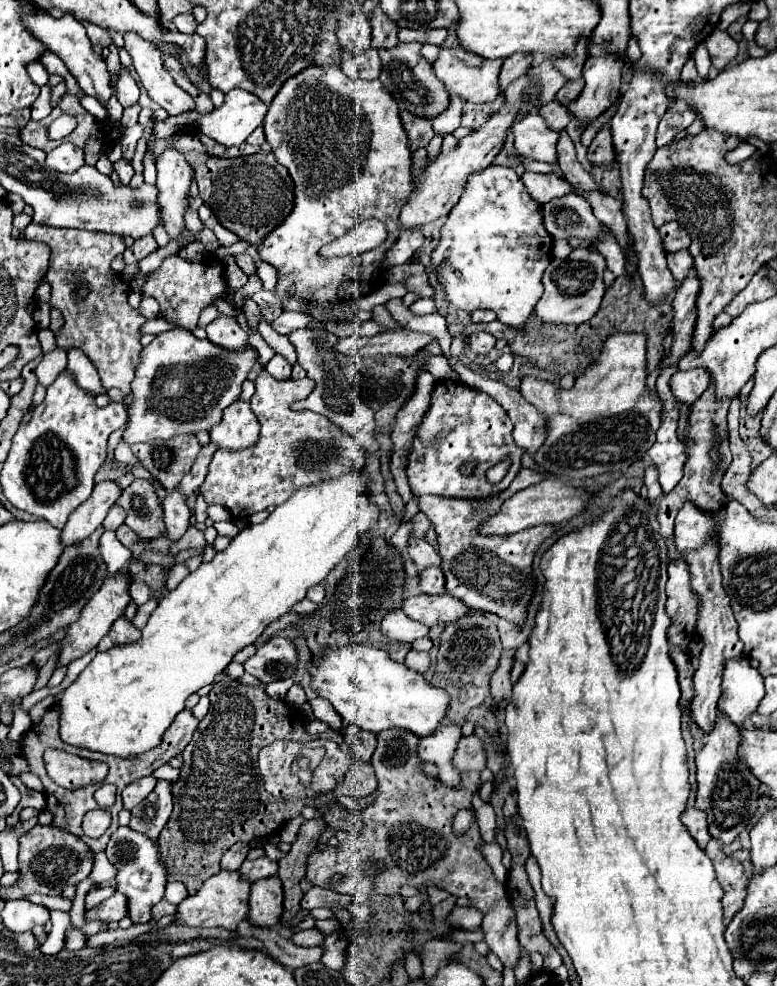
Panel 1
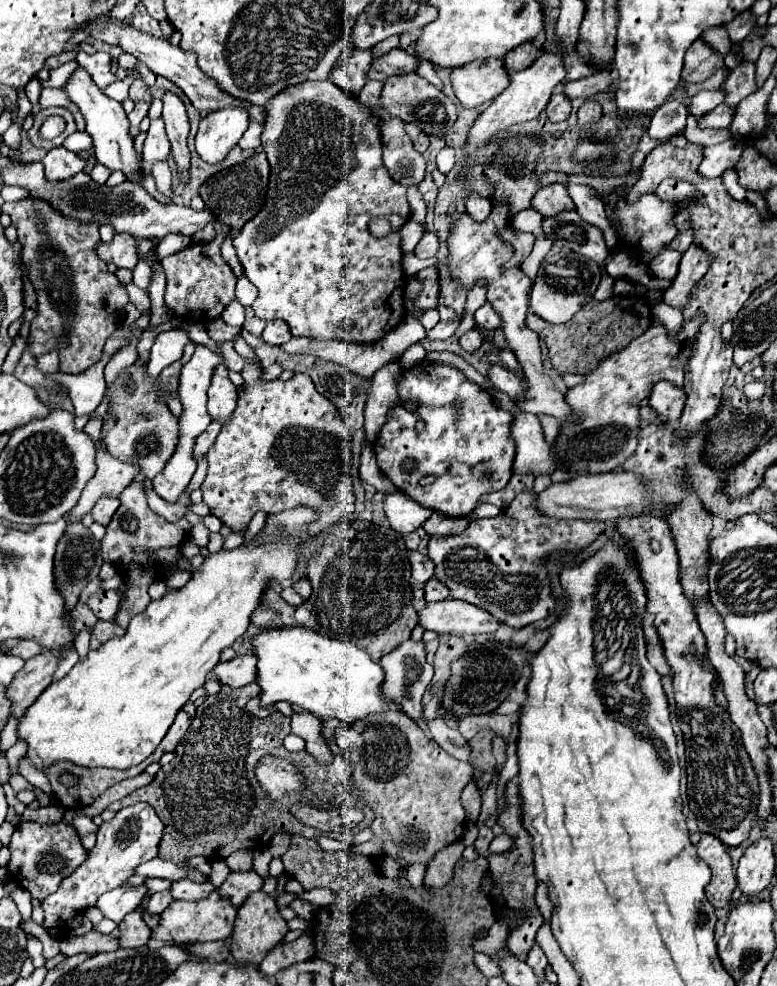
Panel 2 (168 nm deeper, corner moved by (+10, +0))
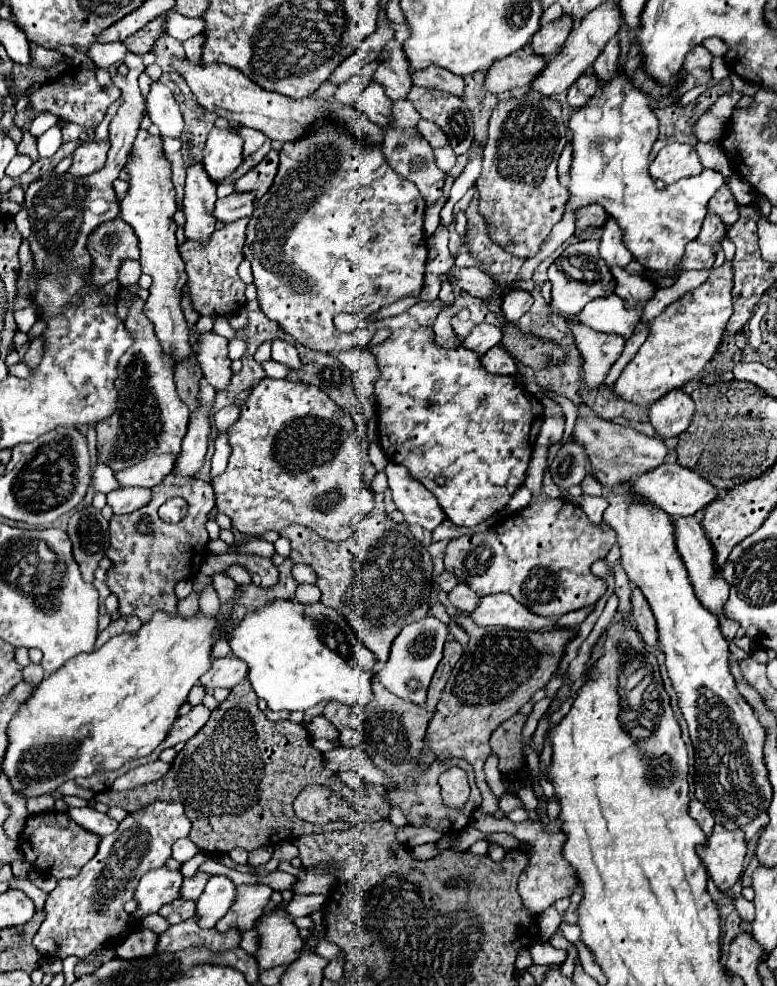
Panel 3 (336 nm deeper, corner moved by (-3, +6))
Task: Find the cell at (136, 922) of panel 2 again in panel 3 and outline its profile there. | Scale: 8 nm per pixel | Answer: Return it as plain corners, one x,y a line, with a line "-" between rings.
139,927
135,935
129,935
121,945
115,947
115,957
133,959
133,957
151,957
155,953
157,935
147,927

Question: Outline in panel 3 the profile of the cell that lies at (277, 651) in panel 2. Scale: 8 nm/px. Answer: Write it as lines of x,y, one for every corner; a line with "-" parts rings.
287,599
267,601
265,607
245,613
241,623
233,627
227,641
231,647
231,655
247,663
247,679
251,681
251,687
257,697
265,699
271,711
307,711
319,701
331,699
341,701
345,705
367,705
373,699
371,677
375,675
377,665
375,655
361,643
357,643
355,633
353,629
349,629
347,621
339,613
335,613
335,609
329,609
323,603
305,605

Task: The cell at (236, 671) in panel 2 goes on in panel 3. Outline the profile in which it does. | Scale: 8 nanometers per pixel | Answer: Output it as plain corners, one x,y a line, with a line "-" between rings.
237,657
215,659
211,667
201,675
201,685
205,687
205,691
215,691
219,687
231,689
245,679
245,673
247,665

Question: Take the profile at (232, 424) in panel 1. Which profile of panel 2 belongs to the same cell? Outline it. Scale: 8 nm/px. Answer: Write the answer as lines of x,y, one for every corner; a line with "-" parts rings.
224,365
216,367
212,385
208,389
208,413
212,421
220,421
222,425
226,425
236,411
236,401
238,401
238,389
228,379
228,369

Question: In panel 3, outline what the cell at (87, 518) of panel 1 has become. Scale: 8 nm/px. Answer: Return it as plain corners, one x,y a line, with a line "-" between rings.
167,453
167,455
155,455
151,459
145,459
133,467
127,467
119,473
115,473
117,481
123,487
155,487
159,485
161,477
167,477
175,469
177,455

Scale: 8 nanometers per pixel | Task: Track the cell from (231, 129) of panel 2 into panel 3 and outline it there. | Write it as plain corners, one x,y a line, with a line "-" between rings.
213,127
213,131
207,137
201,163
205,165
205,173
213,177
215,185
219,185
225,177
229,177
243,161
241,157
243,147
235,129
237,127
229,129

